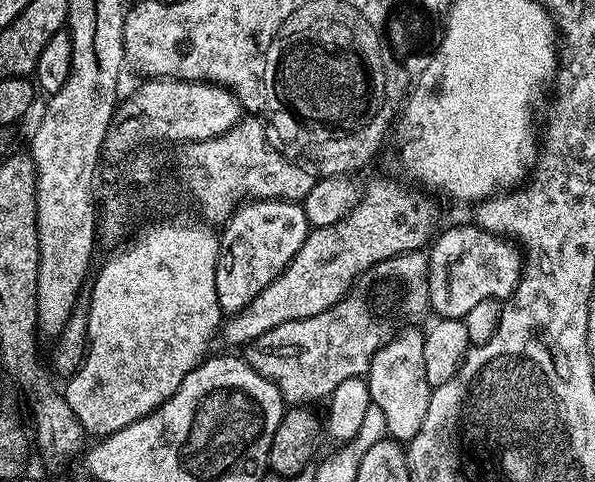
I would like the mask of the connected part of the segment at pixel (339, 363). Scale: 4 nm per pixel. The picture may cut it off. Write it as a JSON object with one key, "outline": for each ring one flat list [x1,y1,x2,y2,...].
{"outline":[[425,250,409,251,403,255,392,257,388,261,380,261,376,265,372,265,372,269,368,269,362,276,356,280,350,289,349,295,345,295,343,299,336,305,332,305,328,309,324,309,324,313,316,313,316,317,308,317,300,321,288,321,284,325,276,325,276,329,268,329,268,333,264,333,264,337,260,337,256,342,249,344,245,348,244,358,246,362,251,363,261,375,266,379,271,379,282,391,283,400,290,405,312,405,317,399,325,400,336,389,336,385,344,385,344,381,349,379,361,379,366,372,370,370,374,354,378,352,384,345,388,345,390,341,397,338,399,332,407,329,417,328,418,323,422,323,426,318,431,318,432,306,430,300,430,261]]}

